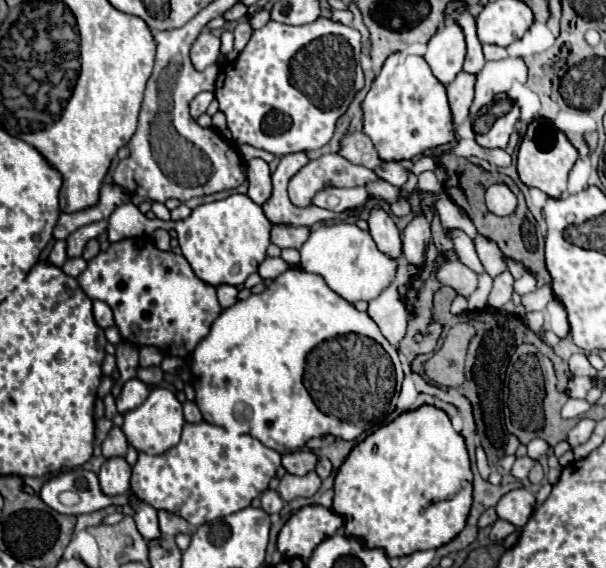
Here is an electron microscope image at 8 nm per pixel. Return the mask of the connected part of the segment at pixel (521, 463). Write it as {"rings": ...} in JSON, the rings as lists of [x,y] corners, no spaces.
{"rings":[[[530,456],[516,458],[516,462],[514,462],[514,466],[512,466],[512,474],[514,474],[518,480],[524,480],[524,478],[528,478],[528,472],[530,472],[530,468],[532,468],[534,464],[536,464],[536,462],[534,462]]]}

